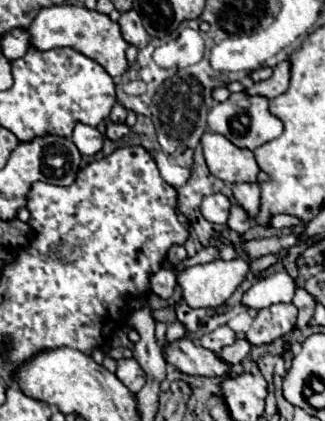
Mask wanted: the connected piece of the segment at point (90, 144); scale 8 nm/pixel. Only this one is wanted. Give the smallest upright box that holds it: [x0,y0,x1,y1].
[72,123,104,155]

